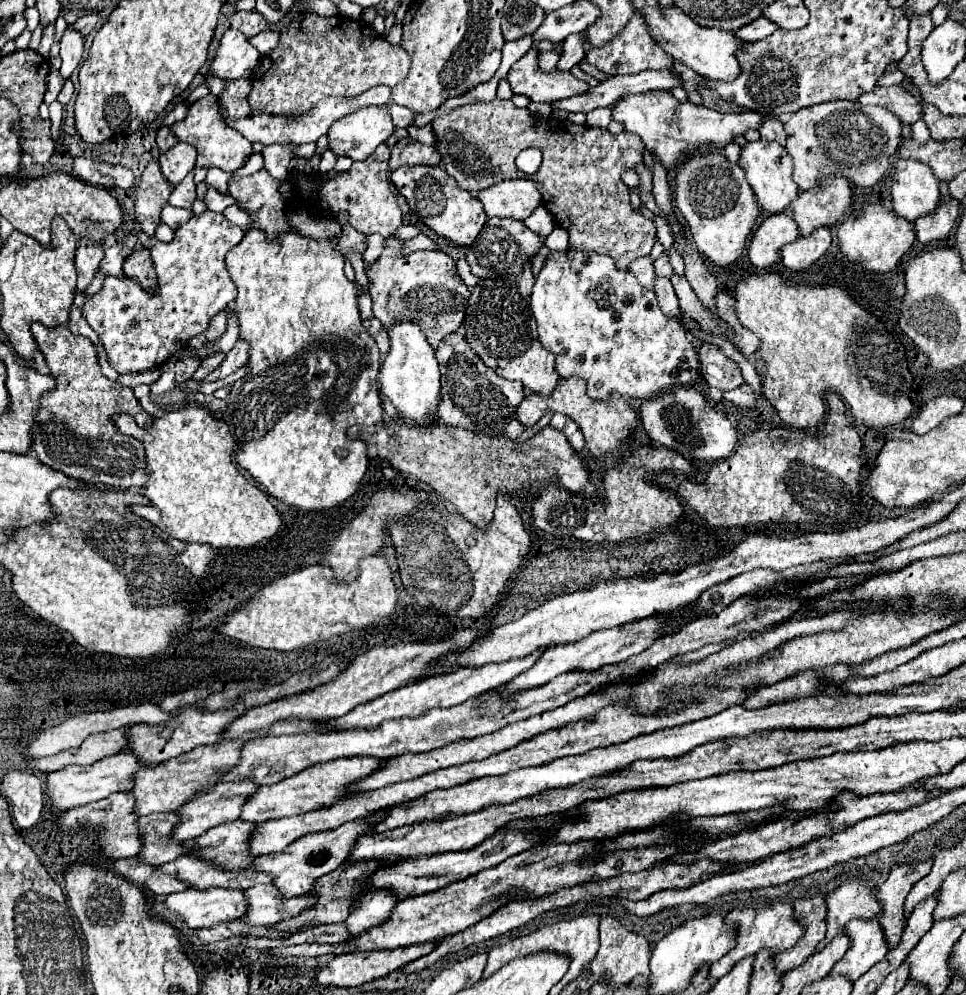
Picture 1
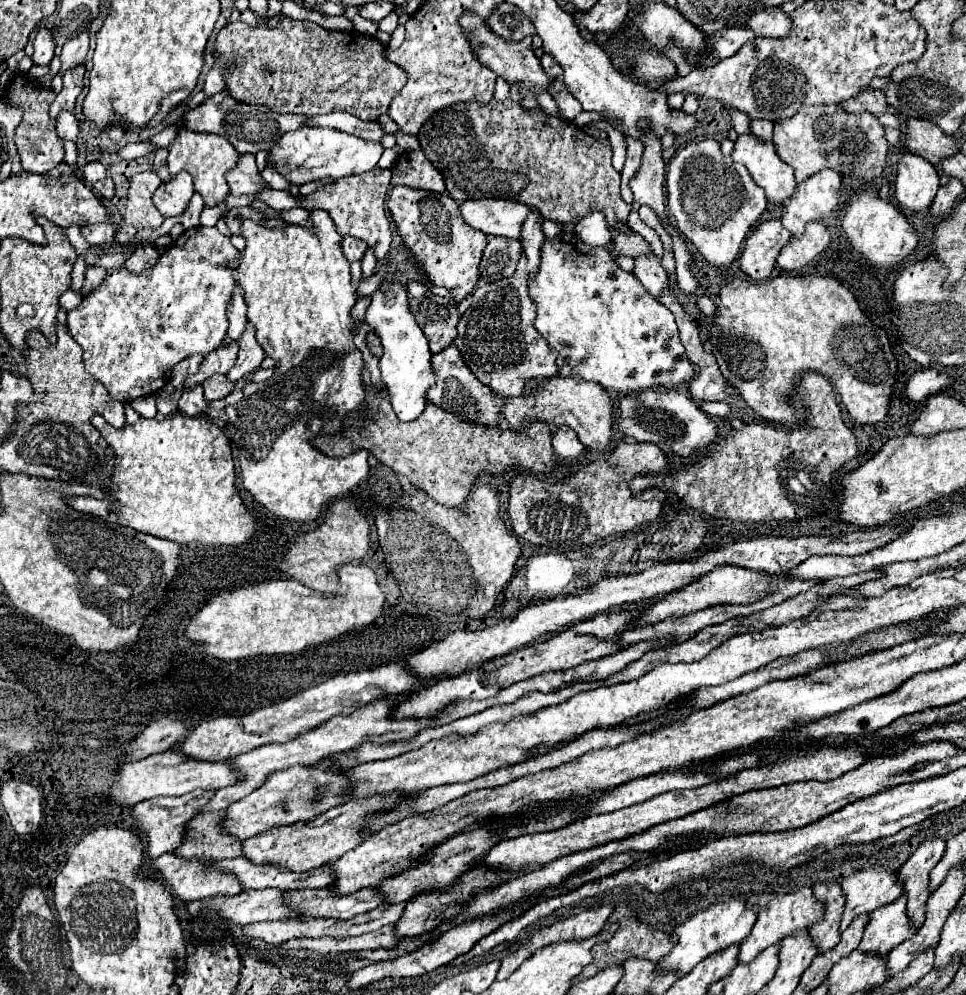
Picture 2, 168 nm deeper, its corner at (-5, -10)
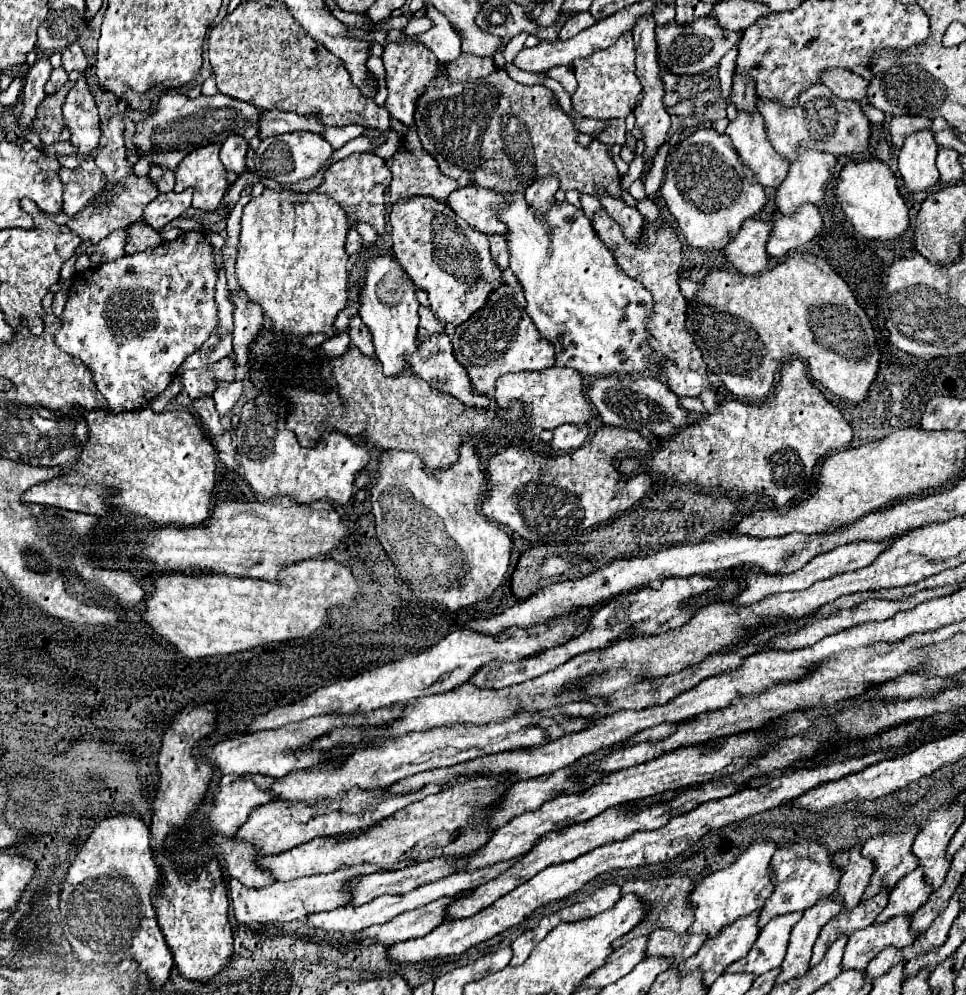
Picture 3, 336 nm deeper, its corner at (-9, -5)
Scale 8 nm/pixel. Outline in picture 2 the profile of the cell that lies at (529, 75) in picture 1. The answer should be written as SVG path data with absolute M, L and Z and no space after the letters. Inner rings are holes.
M464 14L460 18L460 26L468 32L470 42L476 48L476 54L478 54L480 62L484 62L488 68L492 68L510 86L516 86L522 98L538 98L540 92L550 94L548 88L552 86L554 78L548 78L548 74L544 74L544 68L540 66L540 60L534 56L532 38L524 38L520 42L506 42L504 38L498 38L496 34L492 34L488 30L488 26L484 26L482 20L478 16L474 16L474 14Z

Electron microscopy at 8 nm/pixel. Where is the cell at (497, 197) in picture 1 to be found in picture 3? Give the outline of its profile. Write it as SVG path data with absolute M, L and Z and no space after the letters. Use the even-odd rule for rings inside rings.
M484 187L456 189L446 199L448 207L462 217L472 229L484 235L504 235L504 223L498 221L494 207L504 203L504 197Z

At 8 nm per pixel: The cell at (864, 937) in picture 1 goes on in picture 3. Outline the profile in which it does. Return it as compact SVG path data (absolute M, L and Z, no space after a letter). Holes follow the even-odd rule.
M916 867L908 877L900 879L900 885L890 891L890 899L886 909L876 917L876 923L884 923L896 915L912 915L920 909L920 905L930 897L932 889L928 889L928 881L924 881L924 873Z

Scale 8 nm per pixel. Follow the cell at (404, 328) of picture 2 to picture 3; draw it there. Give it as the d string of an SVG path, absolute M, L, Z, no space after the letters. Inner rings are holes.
M378 255L366 263L366 279L360 289L358 315L374 337L376 357L384 367L384 375L398 375L408 367L404 357L414 353L418 347L418 307L416 287L392 255Z

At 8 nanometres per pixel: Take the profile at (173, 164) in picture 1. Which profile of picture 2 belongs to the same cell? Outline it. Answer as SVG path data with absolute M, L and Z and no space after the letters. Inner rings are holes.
M182 170L172 176L168 182L162 182L154 192L154 206L162 212L162 216L178 216L186 210L190 198L194 194L192 176Z

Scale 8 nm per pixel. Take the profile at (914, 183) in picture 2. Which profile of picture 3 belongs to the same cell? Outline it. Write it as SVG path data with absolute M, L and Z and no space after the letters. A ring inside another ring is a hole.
M920 131L906 137L898 153L898 171L908 191L924 191L940 179L936 153L938 145L932 131Z

